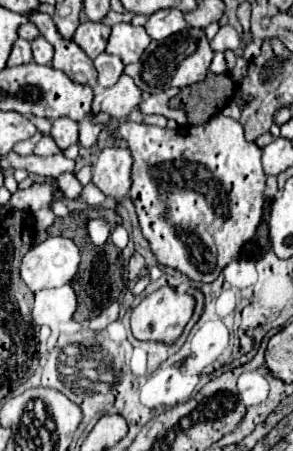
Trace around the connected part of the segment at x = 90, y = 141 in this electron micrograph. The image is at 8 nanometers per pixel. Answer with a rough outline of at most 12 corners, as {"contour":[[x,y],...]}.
{"contour":[[92,113],[79,122],[79,144],[96,145],[104,128],[92,123]]}

